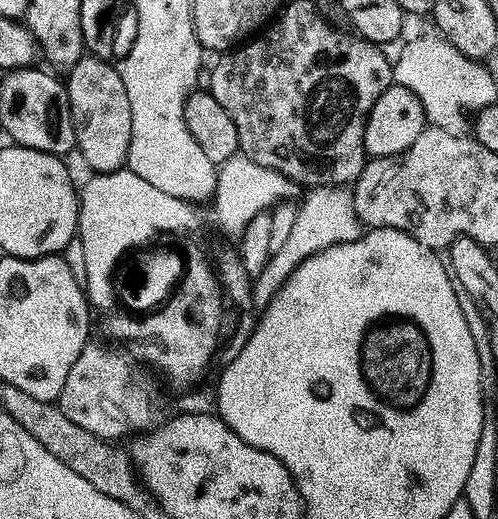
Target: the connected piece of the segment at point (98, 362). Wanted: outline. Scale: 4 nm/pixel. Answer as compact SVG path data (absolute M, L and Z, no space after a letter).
M89 342L81 354L77 354L77 362L73 362L69 375L65 377L65 386L61 386L57 405L82 429L98 438L119 442L122 436L131 438L156 427L164 415L163 404L150 374L146 372L148 369L142 363L135 364L136 357L122 352L119 349L122 347L106 343Z

